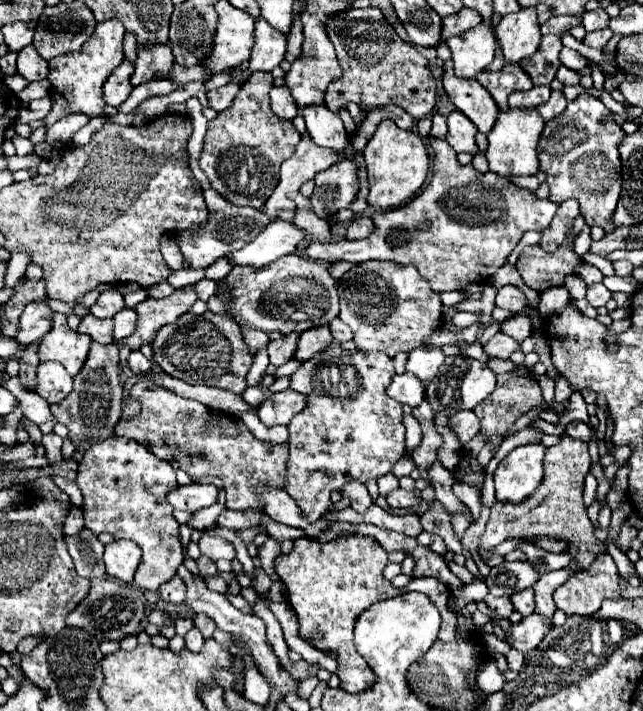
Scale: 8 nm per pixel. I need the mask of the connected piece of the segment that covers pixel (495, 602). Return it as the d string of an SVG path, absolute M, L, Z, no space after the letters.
M487 594L487 596L485 596L485 604L487 604L491 610L495 610L501 618L509 618L511 612L513 612L513 604L511 604L511 600L505 598L505 596L497 598L497 596L493 596L493 594Z

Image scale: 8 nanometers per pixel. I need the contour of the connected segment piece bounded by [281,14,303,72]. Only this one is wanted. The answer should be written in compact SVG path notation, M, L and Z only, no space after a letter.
M295 14L293 18L293 30L287 38L287 54L285 54L285 62L281 62L281 68L285 72L289 72L291 64L301 58L301 44L303 44L303 24L301 24L301 14Z

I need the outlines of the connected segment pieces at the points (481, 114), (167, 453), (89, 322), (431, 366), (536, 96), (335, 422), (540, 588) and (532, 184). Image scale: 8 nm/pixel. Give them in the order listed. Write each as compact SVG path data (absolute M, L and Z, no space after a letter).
M445 62L443 86L451 102L461 110L483 134L489 134L499 118L499 106L479 82L461 82L453 74L453 62Z
M149 378L133 386L131 398L139 400L143 410L137 418L119 422L115 434L133 438L141 444L151 444L153 454L163 460L175 458L193 480L207 474L221 478L227 488L227 508L261 508L255 498L257 482L283 486L287 458L285 444L261 442L235 416L219 410L209 410L207 406L189 398L181 398L163 386L153 384Z
M87 314L87 316L83 316L77 330L83 334L89 334L99 344L113 342L113 320L99 320L99 318L93 318L91 314Z
M419 346L408 354L407 372L417 376L421 382L431 382L437 376L441 362L445 360L441 348L437 346Z
M533 86L527 92L513 92L509 96L509 108L521 108L521 110L535 110L537 106L545 104L549 100L551 88L549 86Z
M339 344L315 354L291 376L289 388L303 394L307 406L287 426L289 460L283 488L309 522L327 512L333 490L343 490L353 480L363 484L377 480L405 456L403 406L385 392L393 376L393 362L387 354L351 352Z
M571 564L563 570L557 570L557 572L549 572L549 574L541 574L541 578L533 584L533 590L535 590L535 612L537 614L545 614L545 616L553 616L553 612L557 610L555 608L555 602L553 602L553 592L557 586L561 586L563 582L567 582L567 578L573 574L571 570Z
M515 176L510 178L510 180L516 186L519 186L520 188L526 188L531 191L537 190L540 185L540 181L537 176Z

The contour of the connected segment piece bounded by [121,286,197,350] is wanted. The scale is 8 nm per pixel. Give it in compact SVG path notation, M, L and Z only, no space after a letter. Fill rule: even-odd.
M191 286L175 290L171 296L163 300L147 298L145 302L135 306L135 312L139 314L137 328L131 336L123 338L121 344L129 346L131 350L139 350L143 344L151 344L157 330L169 322L177 322L177 318L193 306L197 300L197 294L191 290Z

